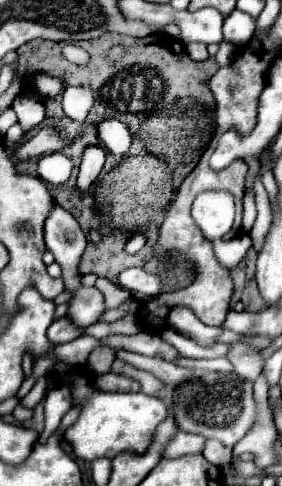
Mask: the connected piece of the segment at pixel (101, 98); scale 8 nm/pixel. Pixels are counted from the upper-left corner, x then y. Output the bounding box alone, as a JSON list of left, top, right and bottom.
[18,34,218,192]

